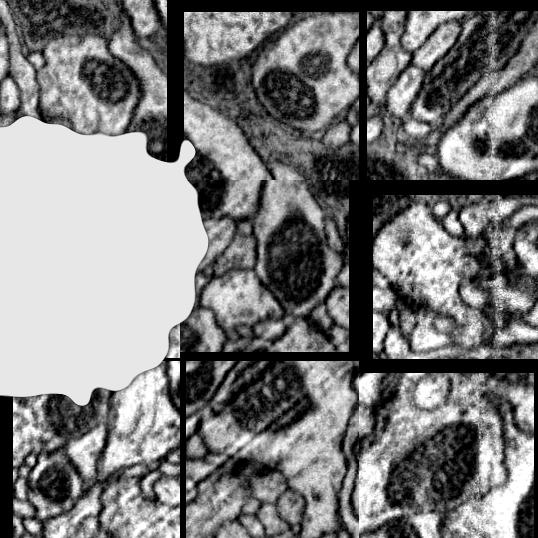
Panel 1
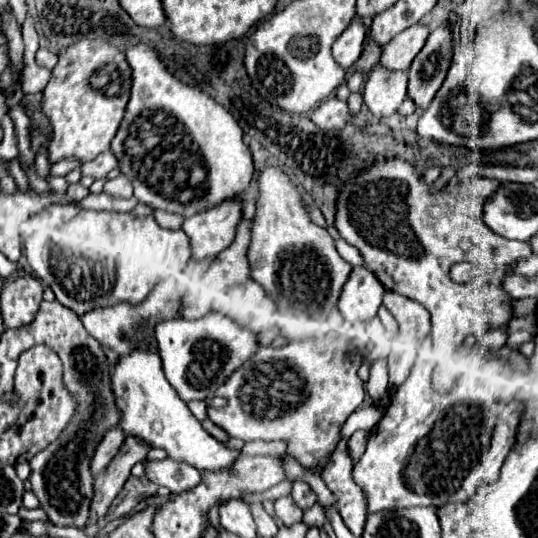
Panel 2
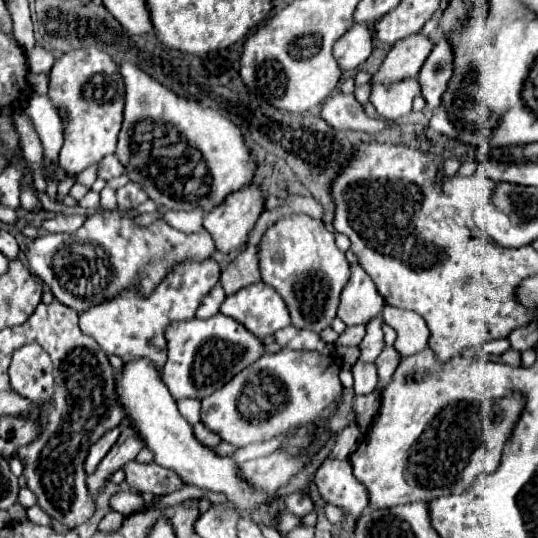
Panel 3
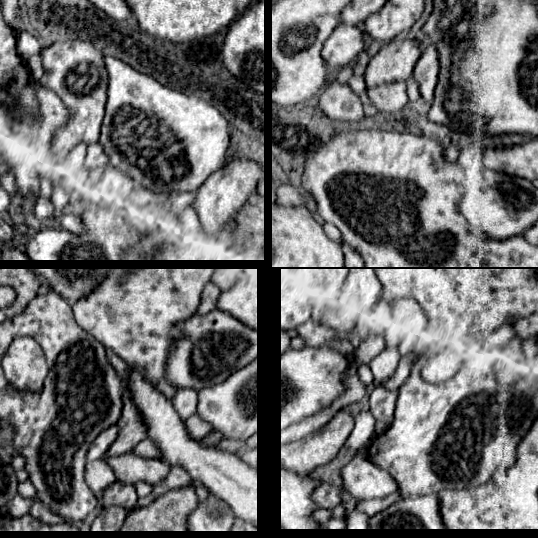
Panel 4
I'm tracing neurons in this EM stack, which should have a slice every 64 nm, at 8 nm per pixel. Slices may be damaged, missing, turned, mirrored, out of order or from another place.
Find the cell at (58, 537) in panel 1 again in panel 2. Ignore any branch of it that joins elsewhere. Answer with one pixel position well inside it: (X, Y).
(108, 486)

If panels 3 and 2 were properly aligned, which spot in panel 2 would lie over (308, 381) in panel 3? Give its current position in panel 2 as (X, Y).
(323, 375)

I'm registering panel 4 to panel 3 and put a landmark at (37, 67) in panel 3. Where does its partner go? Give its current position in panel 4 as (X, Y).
(24, 54)

